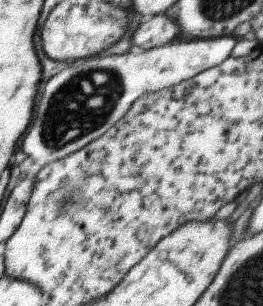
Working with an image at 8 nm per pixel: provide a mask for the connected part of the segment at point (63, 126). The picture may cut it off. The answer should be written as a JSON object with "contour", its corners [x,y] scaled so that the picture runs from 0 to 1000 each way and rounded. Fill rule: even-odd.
{"contour":[[[890,114],[817,127],[673,127],[529,173],[350,183],[255,209],[171,271],[118,408],[80,461],[80,490],[163,546],[316,487],[414,428],[529,314],[658,284],[848,206],[905,131]]]}

